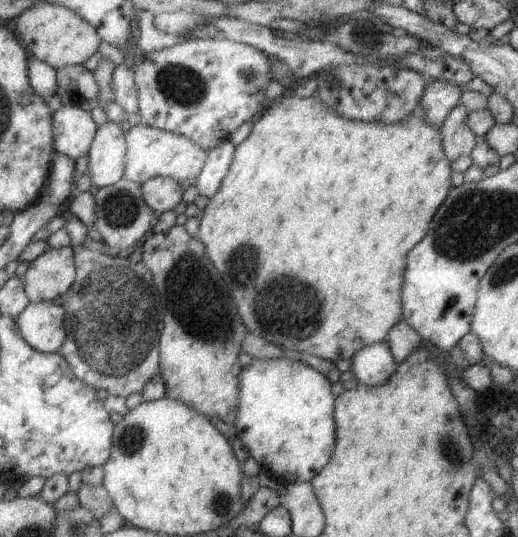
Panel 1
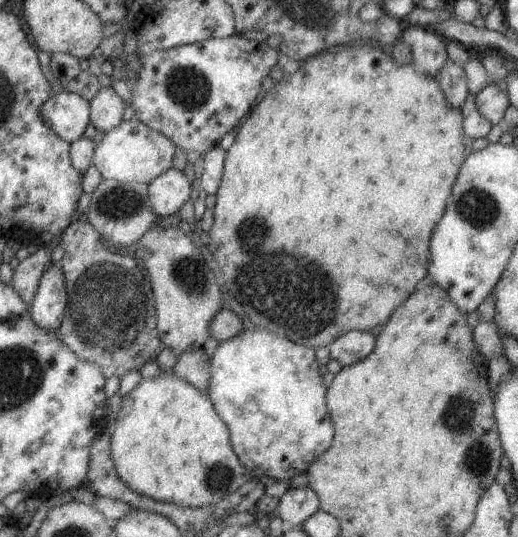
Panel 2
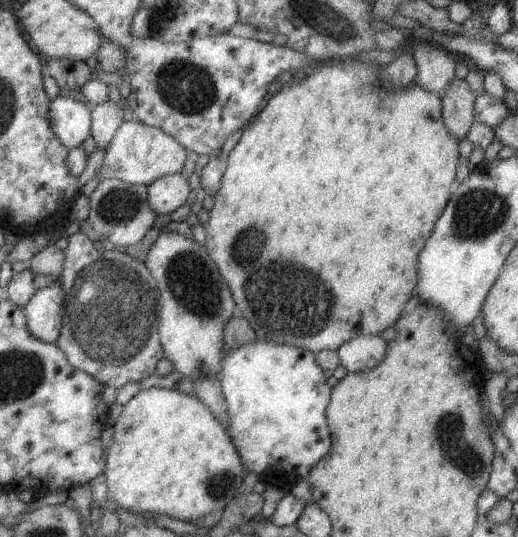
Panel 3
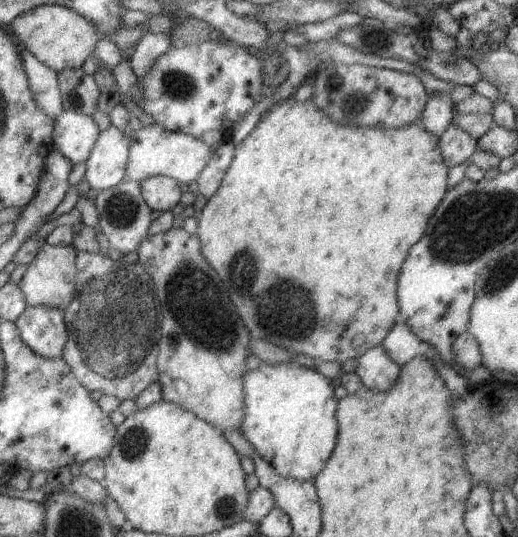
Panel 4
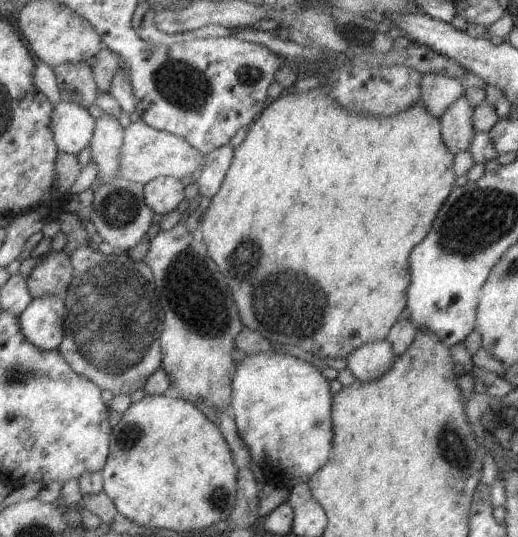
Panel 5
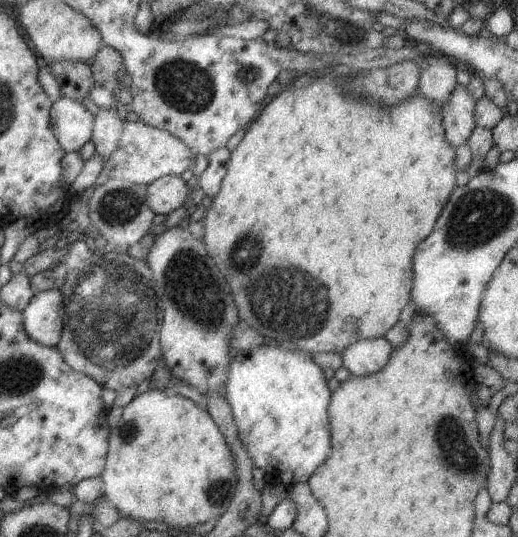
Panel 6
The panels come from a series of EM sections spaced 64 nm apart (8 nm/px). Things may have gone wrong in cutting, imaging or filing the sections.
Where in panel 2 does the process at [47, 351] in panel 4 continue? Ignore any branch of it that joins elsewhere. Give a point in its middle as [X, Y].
[47, 310]

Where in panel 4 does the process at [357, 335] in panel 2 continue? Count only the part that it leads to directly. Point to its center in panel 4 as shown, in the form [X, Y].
[378, 372]

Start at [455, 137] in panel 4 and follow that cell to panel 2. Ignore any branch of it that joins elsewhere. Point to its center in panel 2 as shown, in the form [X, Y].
[452, 79]

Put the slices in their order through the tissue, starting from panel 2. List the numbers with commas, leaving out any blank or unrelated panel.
2, 3, 6, 5, 1, 4

